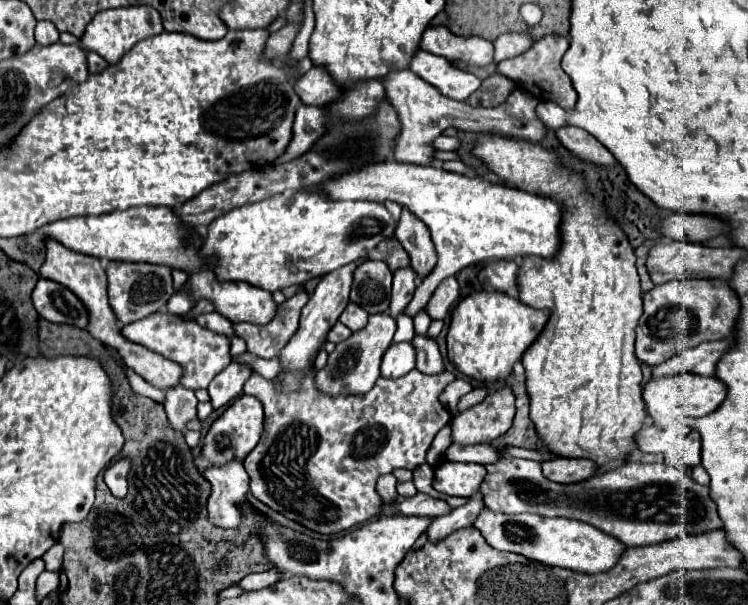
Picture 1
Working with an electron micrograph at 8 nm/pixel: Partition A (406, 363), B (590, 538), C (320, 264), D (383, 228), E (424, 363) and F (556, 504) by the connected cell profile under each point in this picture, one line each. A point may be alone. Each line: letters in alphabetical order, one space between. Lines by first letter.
A
B
C D
E
F

